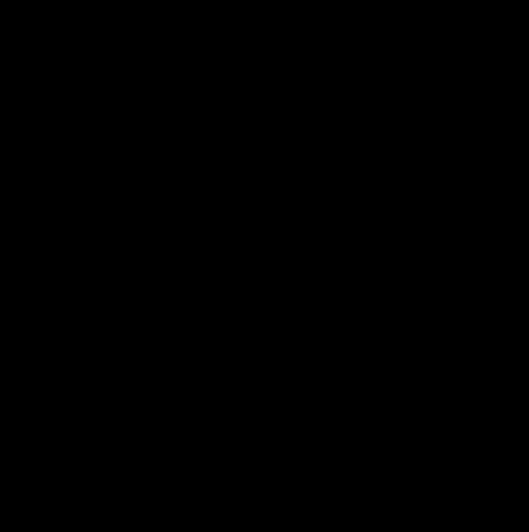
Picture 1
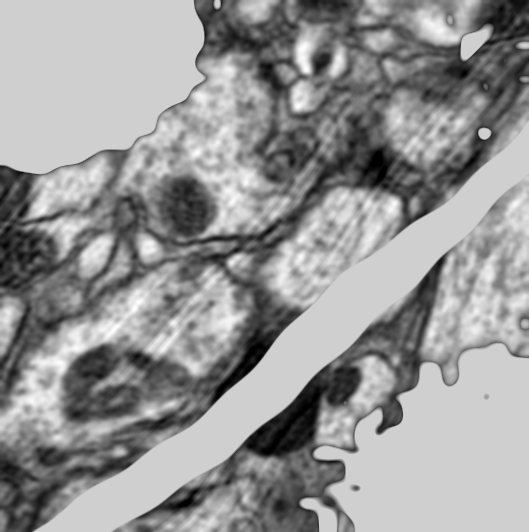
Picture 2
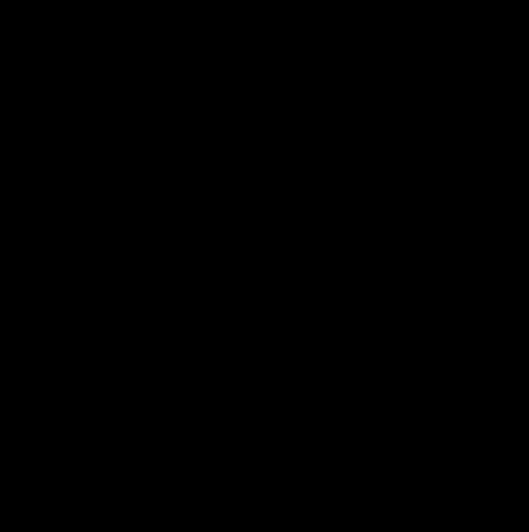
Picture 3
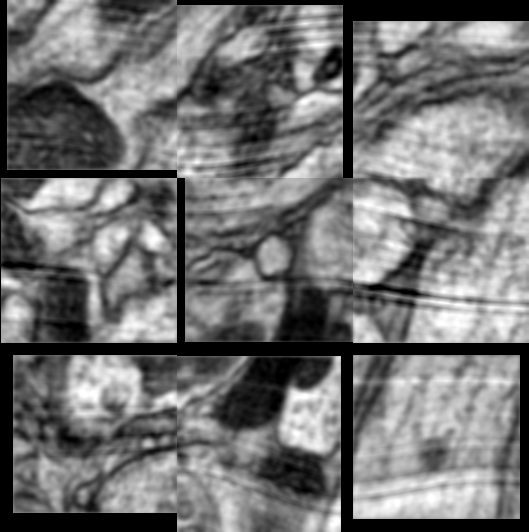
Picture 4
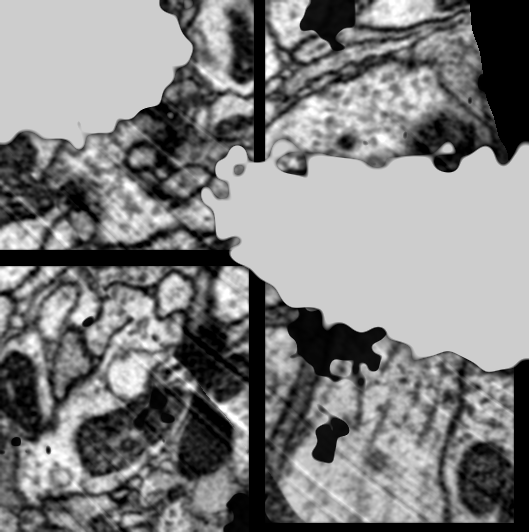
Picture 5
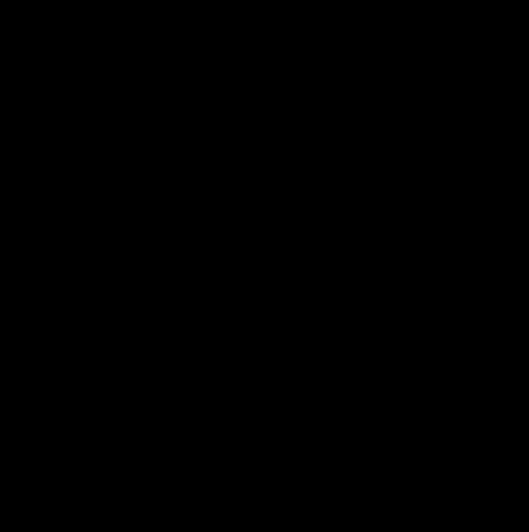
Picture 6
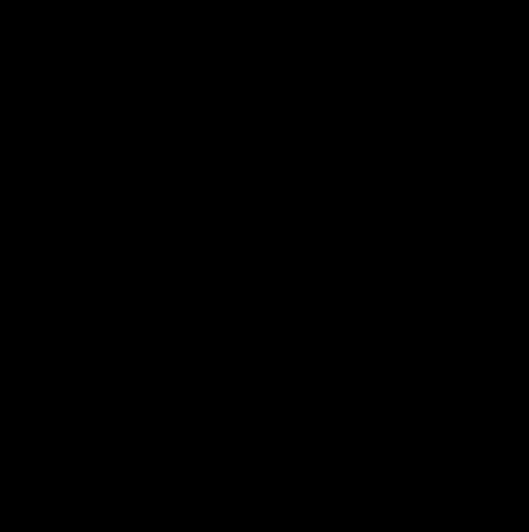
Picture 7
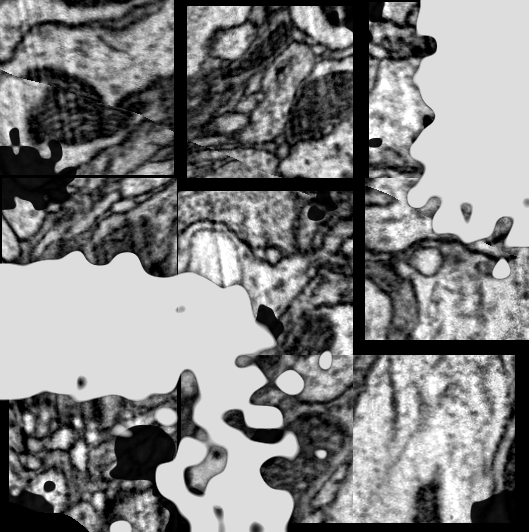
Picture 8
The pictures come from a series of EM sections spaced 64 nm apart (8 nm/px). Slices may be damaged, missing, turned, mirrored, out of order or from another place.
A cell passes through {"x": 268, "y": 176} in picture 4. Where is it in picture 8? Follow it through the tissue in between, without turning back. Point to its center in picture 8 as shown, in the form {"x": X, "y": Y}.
{"x": 258, "y": 204}

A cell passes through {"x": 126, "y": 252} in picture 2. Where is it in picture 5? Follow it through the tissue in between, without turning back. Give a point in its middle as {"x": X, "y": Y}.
{"x": 74, "y": 363}

